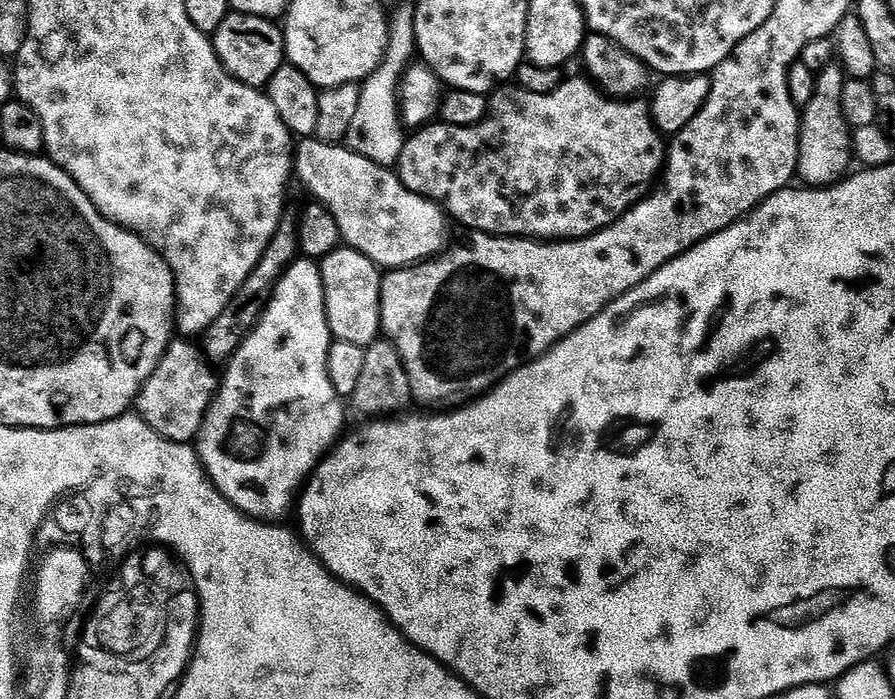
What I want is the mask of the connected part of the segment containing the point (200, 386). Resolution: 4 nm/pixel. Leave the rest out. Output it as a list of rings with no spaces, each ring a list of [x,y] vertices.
[[[188,338],[173,339],[134,405],[139,416],[162,434],[162,438],[179,444],[192,444],[199,437],[200,427],[221,382],[217,369],[208,363],[203,351],[192,344],[195,343]]]

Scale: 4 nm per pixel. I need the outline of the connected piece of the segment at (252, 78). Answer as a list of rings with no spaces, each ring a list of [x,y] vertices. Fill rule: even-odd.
[[[229,11],[211,41],[225,70],[238,82],[251,88],[263,89],[286,62],[281,25],[266,18]]]

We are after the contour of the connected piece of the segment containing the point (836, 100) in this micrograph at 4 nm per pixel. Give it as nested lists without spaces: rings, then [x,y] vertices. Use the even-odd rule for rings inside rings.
[[[839,63],[821,67],[813,86],[812,97],[802,109],[800,118],[800,153],[796,167],[799,179],[808,186],[831,186],[841,179],[854,164],[852,132],[842,114],[842,86],[846,73]]]

